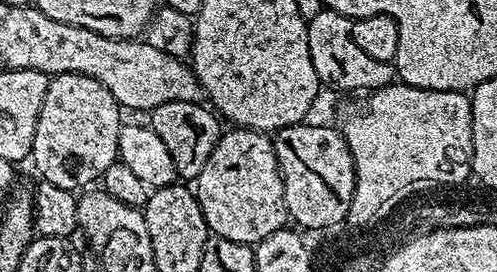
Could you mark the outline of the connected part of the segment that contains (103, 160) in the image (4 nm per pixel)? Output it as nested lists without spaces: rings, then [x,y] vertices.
[[[81,73],[50,76],[29,156],[39,170],[38,178],[73,192],[90,188],[94,179],[102,180],[109,165],[119,158],[119,114],[119,102],[101,81]]]

